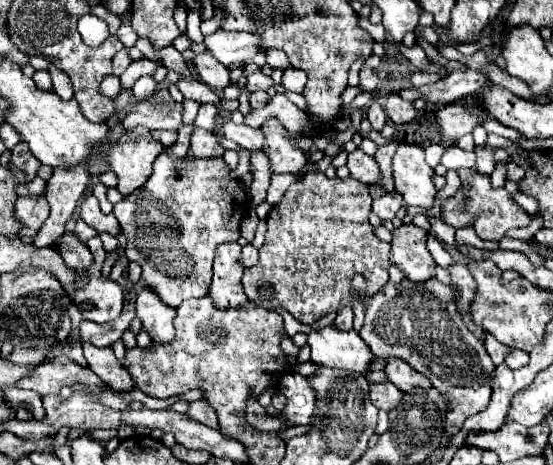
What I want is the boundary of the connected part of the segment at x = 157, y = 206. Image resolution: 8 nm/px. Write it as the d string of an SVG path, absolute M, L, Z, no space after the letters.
M171 148L161 152L161 158L153 164L153 174L149 182L135 190L133 194L125 196L121 202L113 206L113 214L119 220L127 248L125 254L129 262L137 262L143 268L143 276L139 282L133 284L129 298L137 298L143 288L153 290L167 306L177 308L181 302L189 298L207 296L209 278L213 270L215 250L223 242L233 242L239 238L239 226L243 212L247 212L247 190L239 178L233 178L233 170L229 170L223 158L211 160L189 160L189 158L173 158L169 154Z

